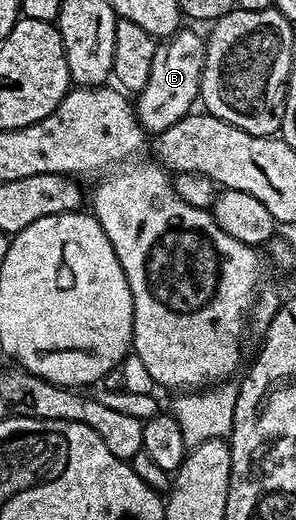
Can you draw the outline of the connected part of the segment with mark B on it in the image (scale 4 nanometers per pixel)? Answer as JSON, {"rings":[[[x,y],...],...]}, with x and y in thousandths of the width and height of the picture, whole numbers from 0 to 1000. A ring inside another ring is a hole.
{"rings":[[[601,56],[595,65],[554,75],[510,115],[510,142],[497,162],[456,183],[463,233],[507,260],[547,258],[669,202],[679,148],[693,121],[693,73],[652,58]],[[655,202],[655,204],[652,204]]]}

